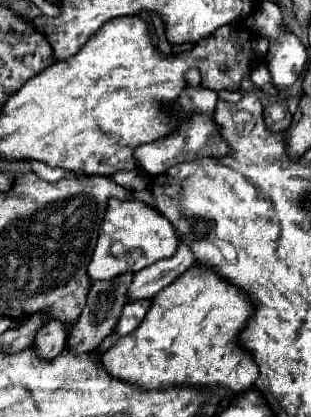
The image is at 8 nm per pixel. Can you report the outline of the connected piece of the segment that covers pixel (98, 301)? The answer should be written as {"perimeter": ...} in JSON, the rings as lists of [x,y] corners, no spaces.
{"perimeter":[[[123,274],[111,282],[93,282],[93,286],[89,290],[87,306],[83,308],[83,314],[81,314],[79,322],[67,334],[67,350],[69,352],[75,352],[75,354],[91,352],[103,342],[105,336],[109,336],[109,332],[115,328],[115,324],[121,316],[121,310],[125,304],[125,292],[127,292],[127,286],[131,284],[131,280],[133,280],[133,274]]]}

